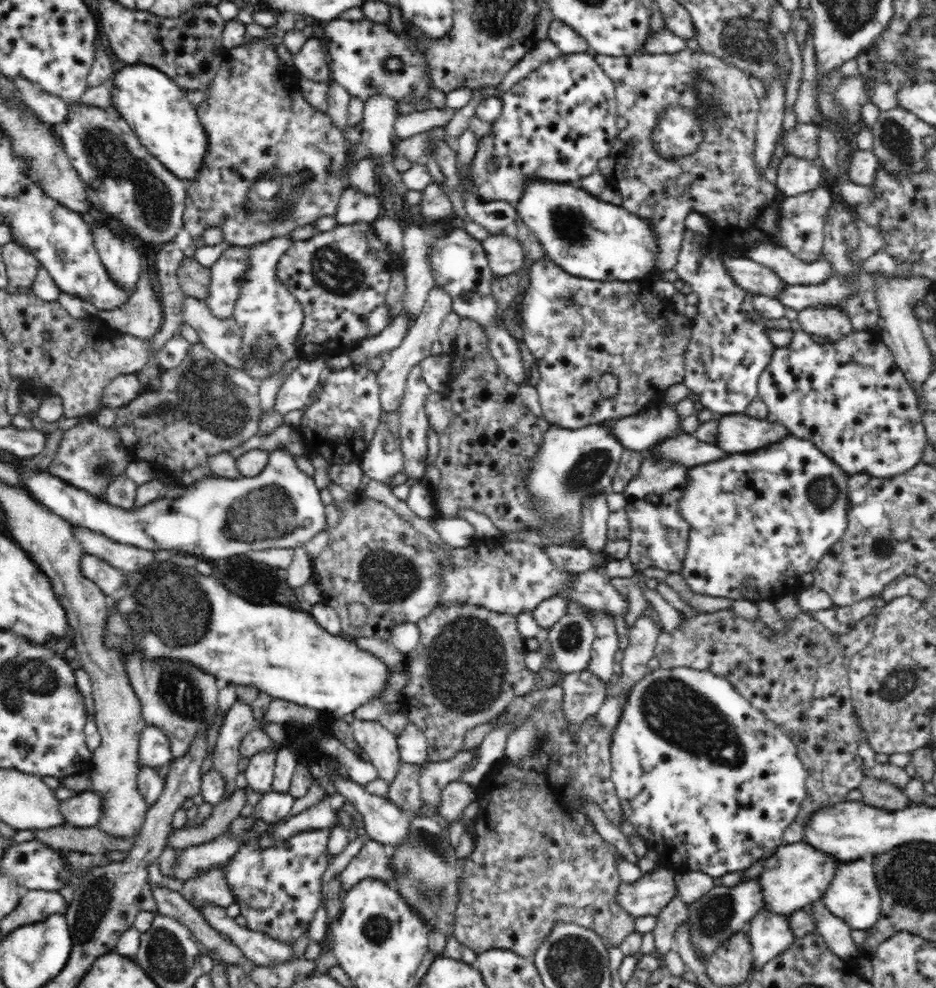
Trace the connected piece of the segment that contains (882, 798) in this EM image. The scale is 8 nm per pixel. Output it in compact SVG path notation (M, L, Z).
M864 776L858 789L862 793L860 802L887 811L899 811L909 806L904 789L872 776Z

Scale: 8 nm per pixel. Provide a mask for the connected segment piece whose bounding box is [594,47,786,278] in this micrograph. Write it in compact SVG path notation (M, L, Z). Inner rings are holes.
M685 48L682 52L676 52L676 54L642 54L642 56L633 55L632 57L612 57L604 56L600 54L595 55L595 60L600 68L613 80L615 86L615 97L617 100L617 112L620 117L624 117L628 121L628 126L624 130L620 131L611 152L604 158L601 158L597 162L597 170L602 173L602 176L606 177L614 187L620 196L622 196L621 206L628 212L640 216L650 221L651 229L655 234L655 242L657 242L656 255L656 273L661 278L661 274L664 272L675 269L677 264L677 256L679 254L680 247L682 246L683 232L685 229L685 218L690 211L696 211L703 214L712 222L712 228L715 231L715 237L725 246L737 245L746 246L747 248L754 247L760 243L770 243L776 247L780 245L780 204L782 204L784 196L783 192L770 183L760 171L758 167L754 165L754 140L756 140L756 128L757 117L760 111L760 100L758 96L752 91L750 82L748 81L749 75L743 70L736 68L732 65L728 65L724 60L708 54L706 52L694 52L690 48ZM668 106L681 106L682 108L689 108L690 111L696 113L696 117L702 122L702 131L704 131L702 142L698 145L696 151L692 151L690 154L679 156L678 158L666 161L664 157L660 157L660 153L654 149L652 144L652 134L654 128L657 126L658 120L662 117L662 114L667 110Z

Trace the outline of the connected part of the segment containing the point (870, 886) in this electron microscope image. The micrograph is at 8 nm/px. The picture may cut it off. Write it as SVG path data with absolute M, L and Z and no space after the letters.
M870 859L842 862L824 893L822 902L834 916L848 923L851 929L866 931L872 928L881 914L882 901Z

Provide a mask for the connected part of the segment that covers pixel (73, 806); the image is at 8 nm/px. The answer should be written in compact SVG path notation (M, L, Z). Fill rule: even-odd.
M94 791L78 792L67 800L59 800L60 811L68 826L96 827L102 818L102 795Z

